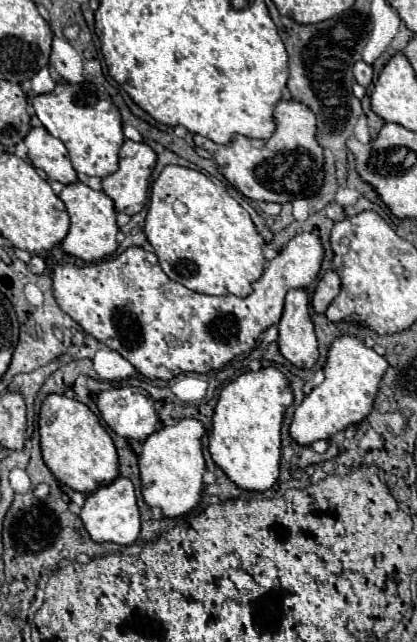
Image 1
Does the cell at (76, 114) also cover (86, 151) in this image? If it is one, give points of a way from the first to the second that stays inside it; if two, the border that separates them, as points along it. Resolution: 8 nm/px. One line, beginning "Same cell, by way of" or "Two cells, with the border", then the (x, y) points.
Same cell, by way of (77, 147)

